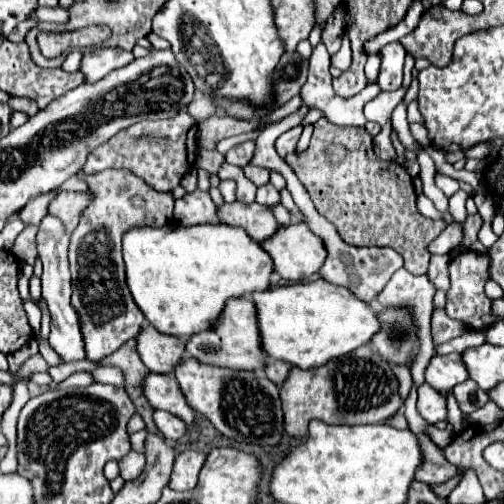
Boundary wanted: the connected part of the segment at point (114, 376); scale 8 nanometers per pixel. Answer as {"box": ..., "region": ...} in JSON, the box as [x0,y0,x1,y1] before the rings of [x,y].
{"box":[93,366,125,388],"region":[[[99,366],[97,370],[93,370],[93,376],[97,382],[103,382],[103,384],[113,384],[119,388],[123,388],[123,384],[125,384],[123,372],[115,366]]]}

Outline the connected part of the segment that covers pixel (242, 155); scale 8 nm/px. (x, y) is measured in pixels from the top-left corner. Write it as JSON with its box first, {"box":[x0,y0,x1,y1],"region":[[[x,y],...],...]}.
{"box":[225,142,255,168],"region":[[[245,142],[245,144],[241,144],[241,146],[231,148],[225,156],[227,156],[227,162],[229,162],[229,164],[235,164],[235,166],[239,166],[239,168],[245,168],[245,166],[251,162],[253,154],[255,154],[255,144],[253,144],[253,142]]]}

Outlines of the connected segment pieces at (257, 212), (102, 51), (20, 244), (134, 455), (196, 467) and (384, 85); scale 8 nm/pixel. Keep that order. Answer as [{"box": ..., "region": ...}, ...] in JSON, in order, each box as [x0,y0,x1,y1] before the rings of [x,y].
[{"box":[219,202,279,242],"region":[[[257,202],[223,204],[223,206],[219,206],[219,218],[221,218],[221,222],[225,222],[229,226],[245,228],[245,232],[249,232],[257,242],[265,242],[279,230],[279,224],[277,224],[271,208],[261,206]]]},{"box":[81,48,133,82],"region":[[[95,48],[83,54],[81,72],[85,74],[87,82],[97,82],[109,72],[127,66],[133,60],[133,52],[121,50],[121,48]]]},{"box":[13,226,39,266],"region":[[[27,226],[17,236],[17,242],[13,244],[13,254],[17,254],[23,260],[27,260],[27,264],[31,264],[31,266],[37,262],[37,242],[35,242],[37,230],[39,230],[37,226]]]},{"box":[119,450,145,482],"region":[[[131,450],[125,458],[119,460],[119,468],[121,468],[121,478],[125,482],[131,482],[131,480],[135,480],[143,472],[143,468],[145,468],[145,456],[139,454],[139,452],[135,452],[135,450]]]},{"box":[169,450,207,490],"region":[[[187,450],[175,456],[175,464],[173,464],[173,472],[171,472],[171,480],[169,480],[169,488],[173,490],[191,490],[197,484],[197,476],[199,470],[203,468],[207,454],[205,452],[197,452],[197,450]]]},{"box":[381,42,405,90],"region":[[[399,42],[387,44],[383,50],[383,64],[381,64],[381,90],[397,90],[403,80],[403,62],[405,62],[405,48]]]}]

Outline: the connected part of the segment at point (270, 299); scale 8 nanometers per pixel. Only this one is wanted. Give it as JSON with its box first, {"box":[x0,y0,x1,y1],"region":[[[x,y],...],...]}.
{"box":[253,280,381,370],"region":[[[327,280],[297,282],[253,294],[263,338],[263,350],[271,360],[283,360],[303,370],[325,366],[333,358],[351,354],[381,330],[377,312],[361,302],[349,288]]]}

